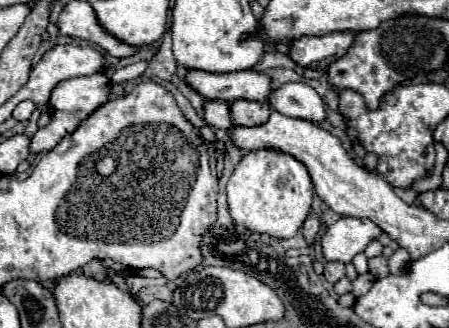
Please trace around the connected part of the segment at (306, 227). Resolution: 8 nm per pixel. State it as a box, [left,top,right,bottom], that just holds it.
[302,217,320,243]

